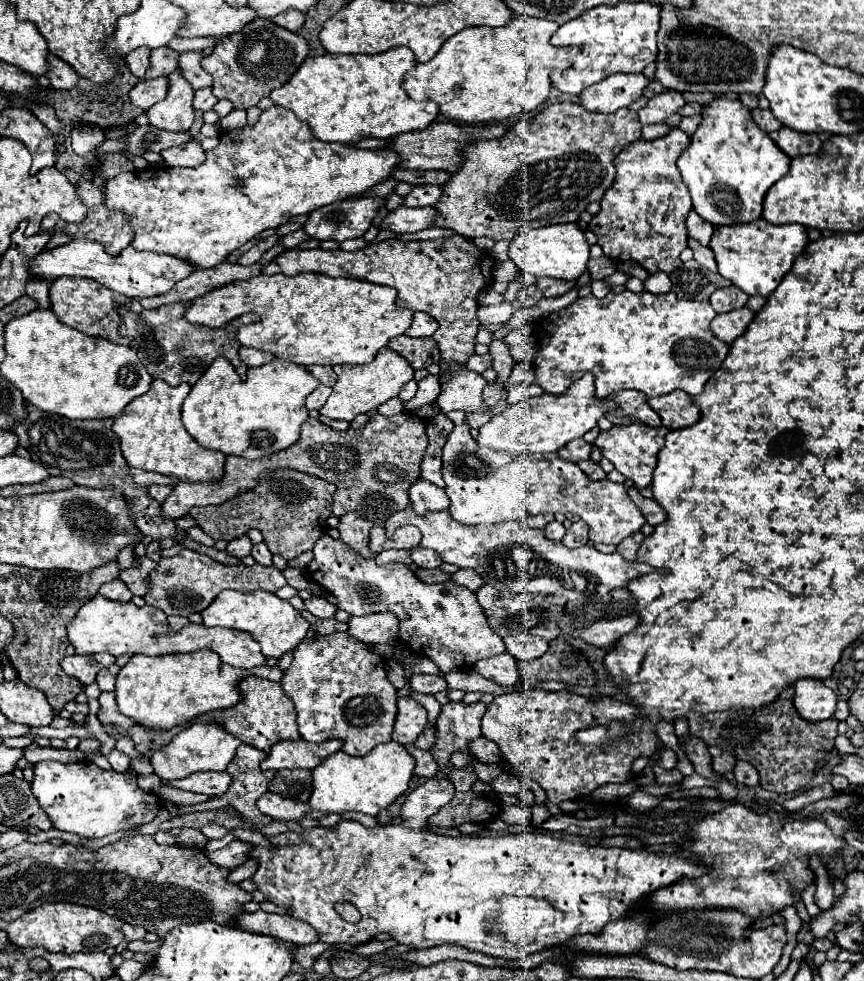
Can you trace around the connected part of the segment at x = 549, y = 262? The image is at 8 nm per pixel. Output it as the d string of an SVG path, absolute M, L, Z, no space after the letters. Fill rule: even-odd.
M576 223L548 225L540 229L520 227L516 237L510 241L508 255L518 265L520 271L532 273L536 277L554 277L554 279L574 281L586 271L586 263L590 259L590 245Z

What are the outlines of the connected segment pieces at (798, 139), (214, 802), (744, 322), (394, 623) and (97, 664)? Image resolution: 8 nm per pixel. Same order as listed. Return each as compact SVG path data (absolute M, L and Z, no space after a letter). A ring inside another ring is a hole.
M782 127L778 131L770 133L770 139L788 155L788 157L796 157L802 153L802 145L804 145L804 133L800 131L792 131L788 127Z
M240 745L238 749L236 749L236 755L234 755L234 759L230 761L230 765L228 765L228 773L230 773L230 777L232 777L232 785L230 785L230 791L228 793L224 793L222 797L216 797L216 799L209 799L206 802L199 803L192 806L183 806L178 805L180 813L186 814L189 812L196 811L205 811L205 810L218 810L222 809L222 807L234 807L236 811L240 811L242 815L244 815L244 819L248 819L250 823L258 823L258 825L268 825L268 823L272 823L272 819L270 817L266 817L264 813L260 813L258 811L258 807L256 807L256 801L268 791L268 785L270 785L270 781L274 779L272 777L272 771L262 771L260 769L260 761L266 757L266 753L264 751L260 751L260 749L254 749L254 747L250 747L250 745Z
M748 307L720 313L712 319L712 331L724 343L732 343L736 337L740 337L746 331L752 317L754 317L754 311L750 311Z
M394 613L350 617L348 627L348 633L352 633L362 643L398 643L398 617Z
M94 653L94 655L72 655L72 657L64 657L60 667L70 675L76 677L82 685L90 685L98 671L112 665L114 663L114 655L110 653Z

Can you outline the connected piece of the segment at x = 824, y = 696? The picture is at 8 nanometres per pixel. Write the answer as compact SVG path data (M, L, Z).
M798 679L792 701L800 717L810 721L824 721L836 709L836 693L818 679Z

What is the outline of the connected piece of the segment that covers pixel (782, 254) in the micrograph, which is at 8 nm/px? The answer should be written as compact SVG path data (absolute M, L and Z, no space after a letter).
M764 219L716 227L710 239L710 249L714 251L718 263L718 273L748 295L762 297L768 297L778 287L782 277L790 271L796 255L800 255L806 245L808 235L802 225L772 225Z

